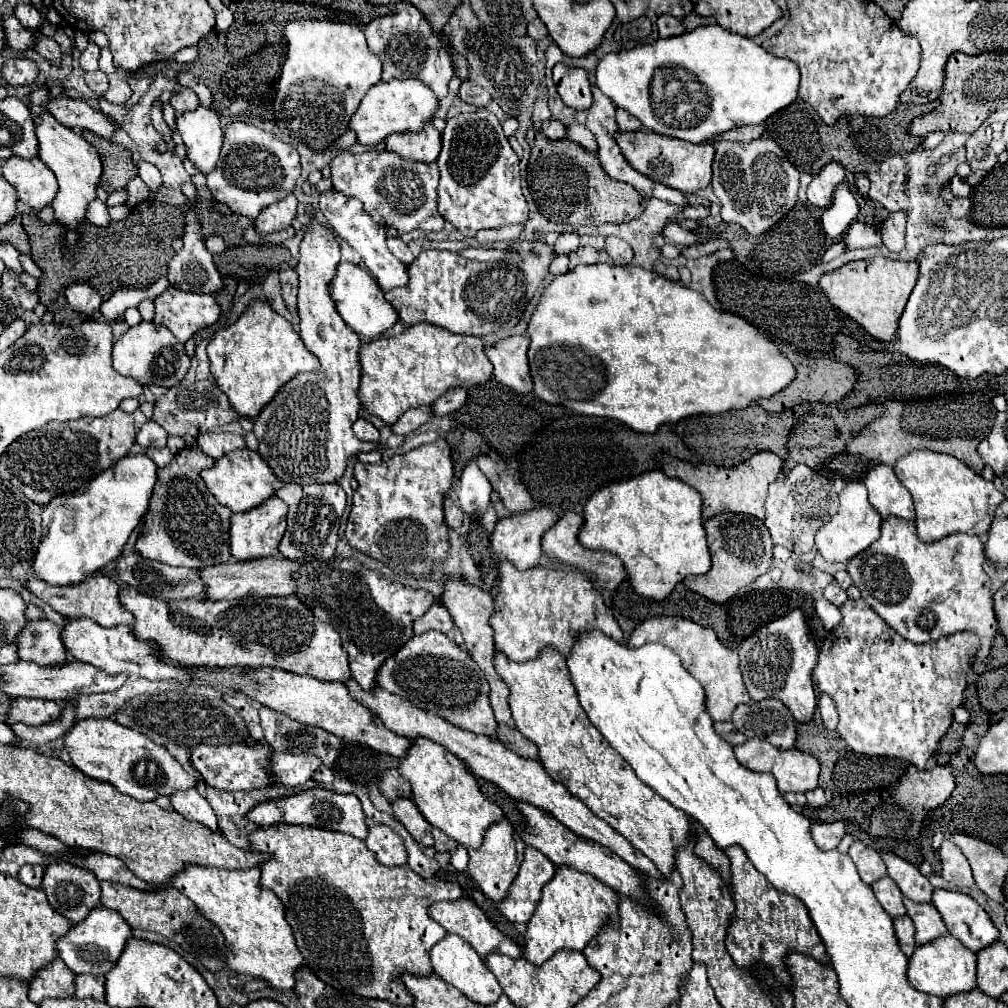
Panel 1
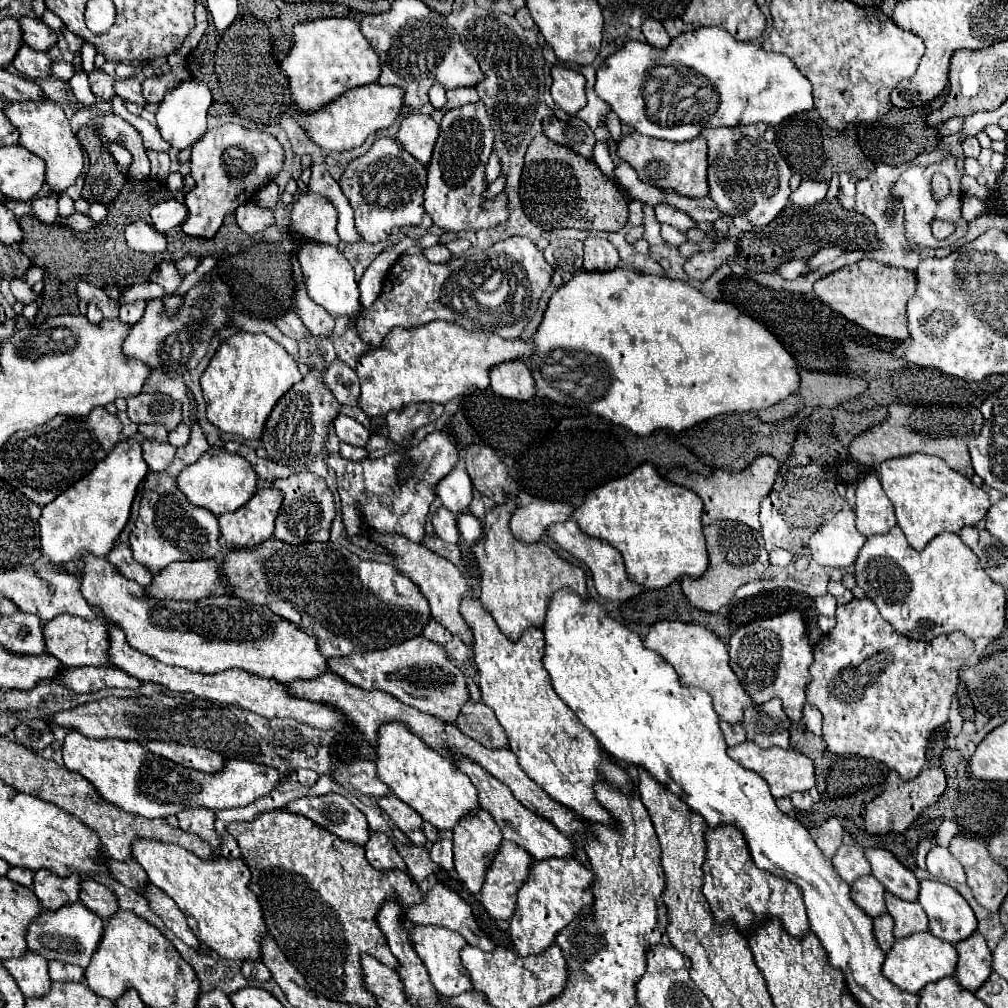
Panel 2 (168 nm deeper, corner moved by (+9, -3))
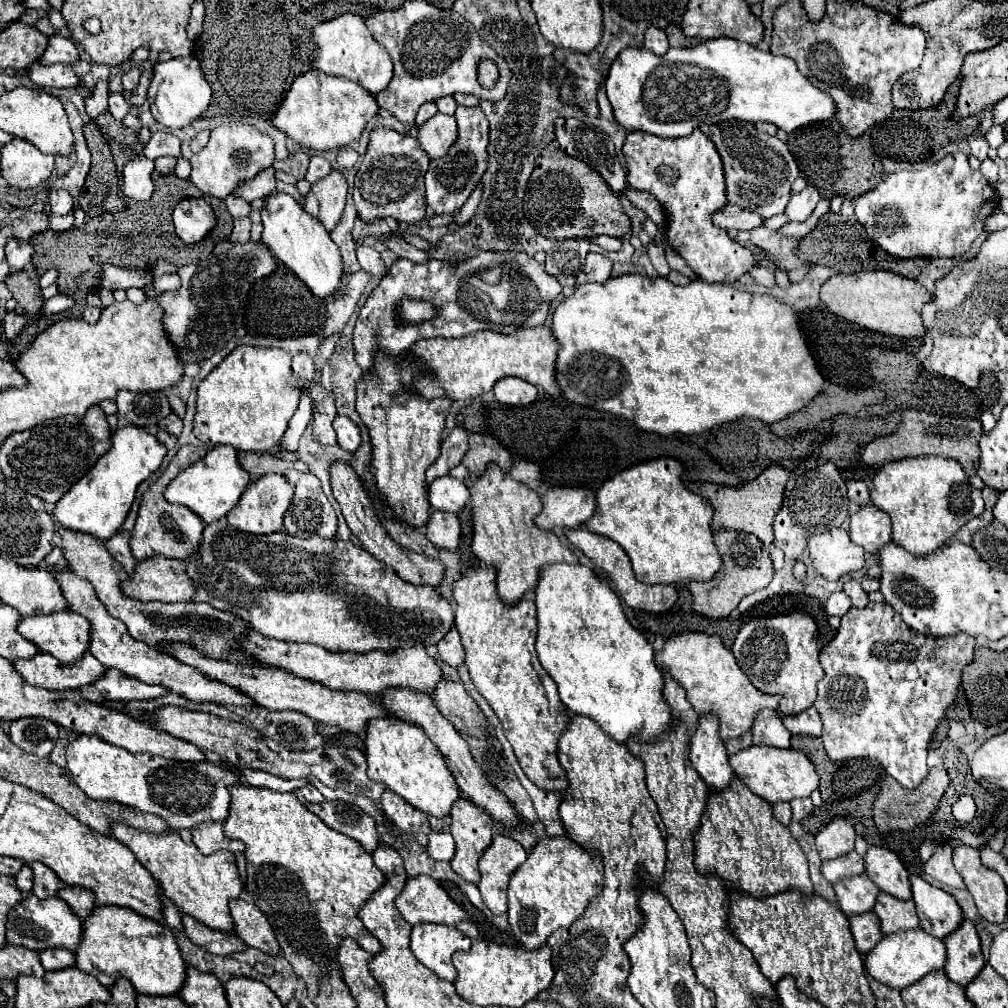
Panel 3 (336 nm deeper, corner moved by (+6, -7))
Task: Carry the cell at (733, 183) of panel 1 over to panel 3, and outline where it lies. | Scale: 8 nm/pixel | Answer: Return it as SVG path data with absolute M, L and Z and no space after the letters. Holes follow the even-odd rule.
M736 119L716 125L700 125L700 129L708 135L708 139L712 139L722 157L726 171L728 203L736 203L742 209L750 209L762 217L784 213L792 197L790 187L798 177L798 165L786 143L782 143L778 137L758 133L754 129L754 123L744 123Z

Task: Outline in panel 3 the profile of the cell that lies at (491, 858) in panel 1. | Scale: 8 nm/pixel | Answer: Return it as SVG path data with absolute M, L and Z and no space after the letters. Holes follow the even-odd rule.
M464 797L452 805L450 817L450 833L456 841L456 855L450 861L452 869L466 881L478 883L478 859L484 853L484 847L492 843L492 819Z

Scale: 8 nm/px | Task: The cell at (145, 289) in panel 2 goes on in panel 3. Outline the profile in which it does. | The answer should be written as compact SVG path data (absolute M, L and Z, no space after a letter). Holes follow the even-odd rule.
M272 191L268 197L264 197L260 215L264 221L262 243L270 247L278 261L294 271L316 297L324 299L328 295L336 295L342 285L342 257L336 243L332 243L328 231L318 223L318 219L308 215L292 195L282 191Z

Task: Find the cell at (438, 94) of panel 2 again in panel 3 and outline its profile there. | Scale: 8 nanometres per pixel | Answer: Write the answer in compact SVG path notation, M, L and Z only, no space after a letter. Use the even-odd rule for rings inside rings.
M434 101L424 103L424 105L420 107L418 115L416 115L416 125L424 125L424 121L428 121L428 119L430 119L432 115L436 115L436 113L438 113L438 107L436 107Z

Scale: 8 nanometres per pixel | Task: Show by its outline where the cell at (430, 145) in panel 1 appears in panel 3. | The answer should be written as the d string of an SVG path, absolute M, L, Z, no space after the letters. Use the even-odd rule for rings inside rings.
M436 113L422 127L418 127L418 141L430 159L440 159L456 143L458 127L454 115Z

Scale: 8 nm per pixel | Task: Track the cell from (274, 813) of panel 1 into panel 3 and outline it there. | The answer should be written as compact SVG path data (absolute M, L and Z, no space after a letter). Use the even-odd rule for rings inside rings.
M324 801L324 803L308 803L312 813L316 813L328 827L338 833L344 833L356 839L368 853L378 847L378 829L376 821L364 813L360 807L346 801Z

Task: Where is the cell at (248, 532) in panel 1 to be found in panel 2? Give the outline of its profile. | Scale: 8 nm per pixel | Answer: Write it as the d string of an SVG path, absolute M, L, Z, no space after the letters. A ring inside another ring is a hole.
M273 487L259 489L249 503L235 513L219 517L221 537L229 549L251 549L273 537L275 517L283 495Z

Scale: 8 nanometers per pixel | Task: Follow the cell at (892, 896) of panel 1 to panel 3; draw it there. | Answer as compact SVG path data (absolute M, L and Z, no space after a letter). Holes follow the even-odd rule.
M854 875L834 883L834 893L840 909L850 917L864 911L872 911L878 887L868 879L868 875Z

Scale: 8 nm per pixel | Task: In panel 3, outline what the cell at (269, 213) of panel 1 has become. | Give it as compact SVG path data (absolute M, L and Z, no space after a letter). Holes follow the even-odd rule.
M268 167L268 169L262 169L256 177L252 179L246 179L242 183L242 197L246 201L252 201L252 199L260 199L268 193L272 193L276 189L276 179L274 179L274 167Z

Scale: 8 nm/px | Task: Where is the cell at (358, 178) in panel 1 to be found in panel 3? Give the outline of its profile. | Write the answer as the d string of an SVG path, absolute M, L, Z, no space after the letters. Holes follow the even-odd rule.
M378 127L370 133L370 145L364 155L364 161L356 173L354 183L354 203L358 217L364 221L394 217L400 223L420 223L426 217L424 203L424 173L428 169L428 155L416 143L416 137L400 135L392 129Z

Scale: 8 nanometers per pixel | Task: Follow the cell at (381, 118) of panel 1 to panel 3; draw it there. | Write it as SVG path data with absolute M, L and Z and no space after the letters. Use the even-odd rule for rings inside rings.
M306 71L294 79L284 101L270 117L270 125L290 137L294 143L326 151L334 147L344 147L356 141L364 129L364 125L378 113L378 105L374 95L364 91L358 83L348 79L330 77L322 71Z

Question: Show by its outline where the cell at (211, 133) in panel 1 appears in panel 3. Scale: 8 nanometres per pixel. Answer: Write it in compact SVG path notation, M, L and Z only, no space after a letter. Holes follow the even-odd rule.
M176 57L170 61L158 61L148 87L148 103L154 119L170 129L180 129L196 121L210 103L210 83L204 79L196 57Z

